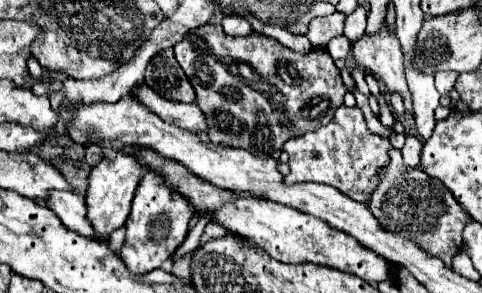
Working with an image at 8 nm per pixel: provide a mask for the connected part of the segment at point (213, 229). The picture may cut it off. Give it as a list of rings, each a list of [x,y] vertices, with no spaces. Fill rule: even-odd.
[[[208,222],[206,228],[204,228],[204,234],[202,234],[200,242],[204,244],[206,240],[212,240],[212,238],[218,238],[218,236],[224,236],[224,234],[226,234],[226,230],[224,230],[222,226],[218,226],[218,224],[214,224],[214,222]]]

